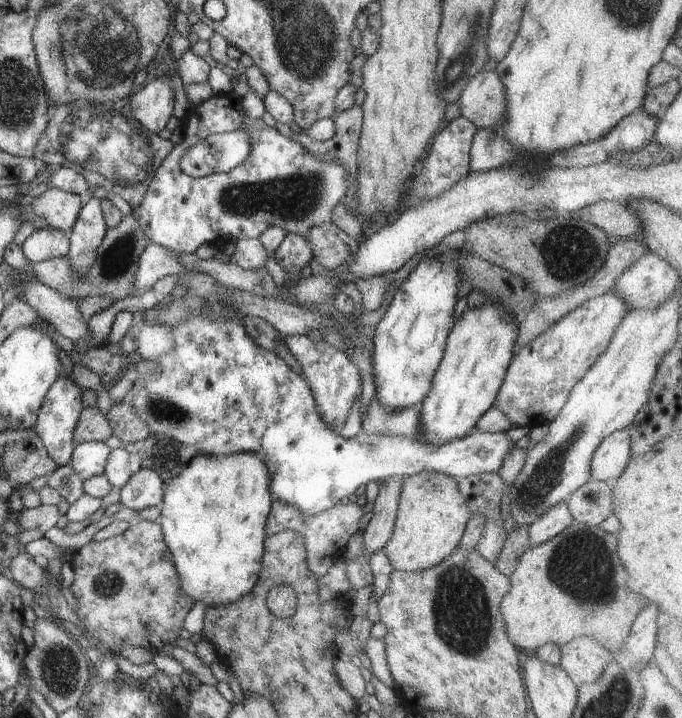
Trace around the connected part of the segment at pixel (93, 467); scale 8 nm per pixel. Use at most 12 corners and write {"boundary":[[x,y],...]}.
{"boundary":[[81,443],[69,466],[84,482],[105,472],[112,450]]}

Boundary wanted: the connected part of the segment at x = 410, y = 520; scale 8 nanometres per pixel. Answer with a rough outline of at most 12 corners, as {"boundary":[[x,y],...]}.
{"boundary":[[404,478],[383,547],[424,571],[459,546],[471,515],[457,480]]}

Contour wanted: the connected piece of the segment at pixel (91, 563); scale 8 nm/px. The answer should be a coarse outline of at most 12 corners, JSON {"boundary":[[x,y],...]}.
{"boundary":[[158,521],[73,554],[70,590],[110,653],[179,637],[181,590]]}

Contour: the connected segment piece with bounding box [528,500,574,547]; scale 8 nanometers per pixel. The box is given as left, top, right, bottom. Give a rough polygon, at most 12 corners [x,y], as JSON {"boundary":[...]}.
{"boundary":[[567,502],[550,508],[528,528],[530,547],[574,523]]}

